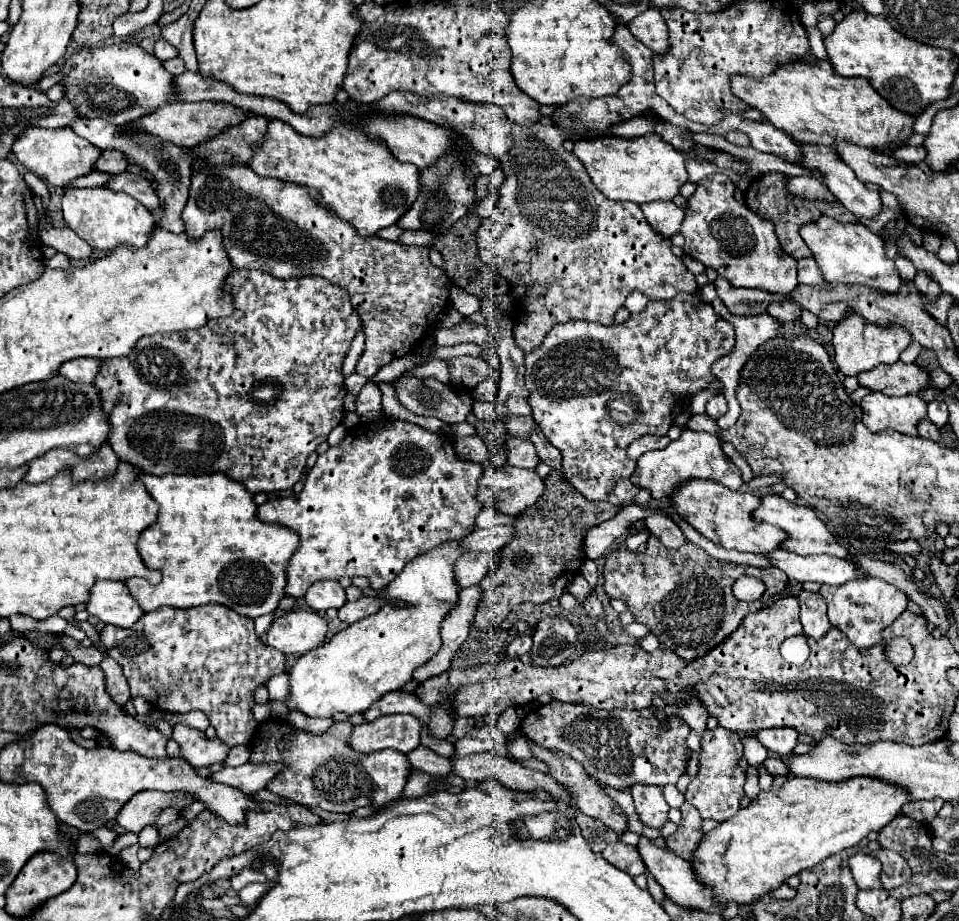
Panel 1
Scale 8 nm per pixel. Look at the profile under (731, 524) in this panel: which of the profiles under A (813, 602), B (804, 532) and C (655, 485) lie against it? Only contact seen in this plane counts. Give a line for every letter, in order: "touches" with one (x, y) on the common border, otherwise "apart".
A: apart
B: touches (769, 523)
C: touches (706, 479)

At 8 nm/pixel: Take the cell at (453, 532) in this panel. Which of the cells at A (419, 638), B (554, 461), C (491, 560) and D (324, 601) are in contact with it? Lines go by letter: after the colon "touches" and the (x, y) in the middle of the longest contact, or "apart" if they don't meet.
A: touches (414, 557)
B: apart
C: apart
D: touches (319, 580)

